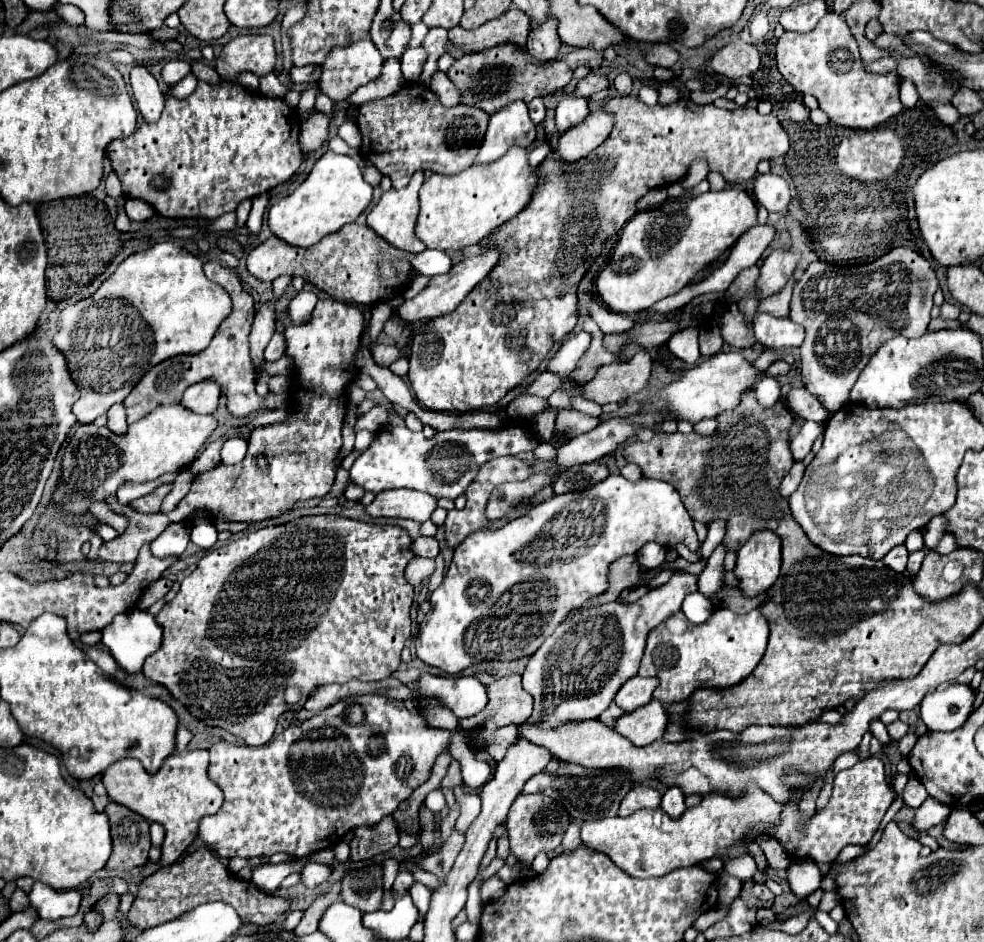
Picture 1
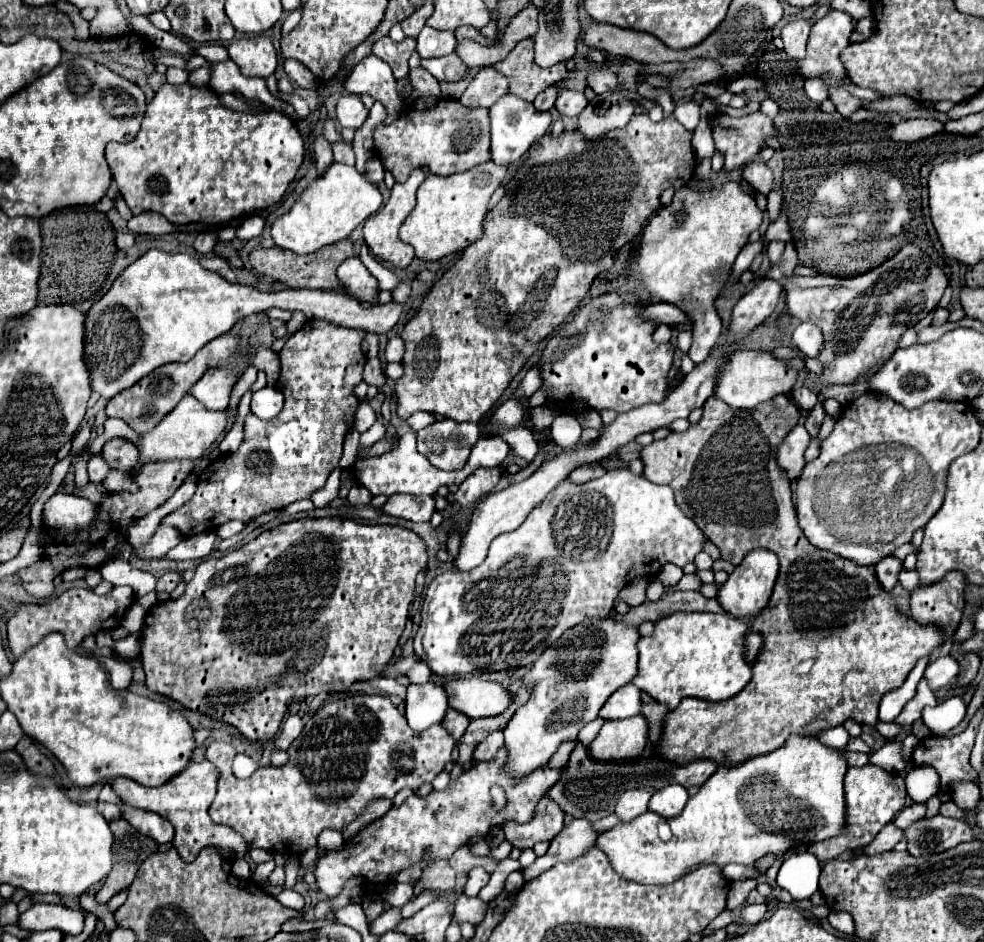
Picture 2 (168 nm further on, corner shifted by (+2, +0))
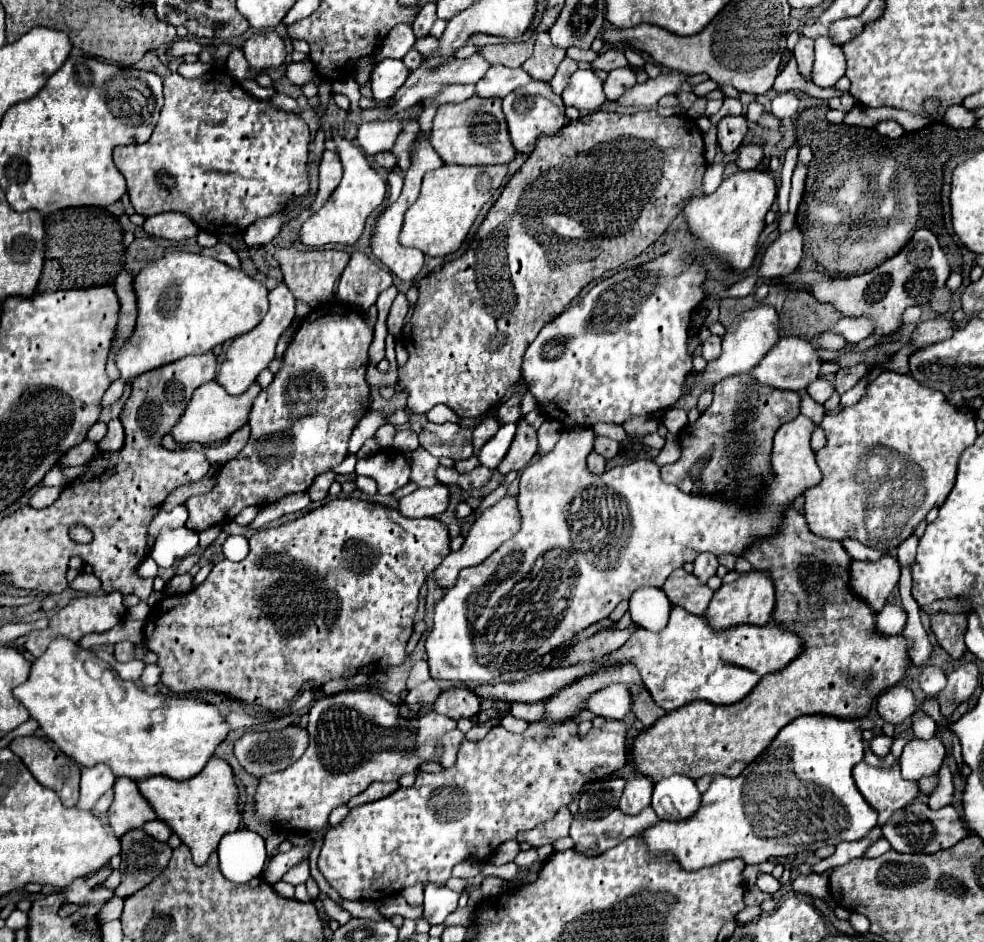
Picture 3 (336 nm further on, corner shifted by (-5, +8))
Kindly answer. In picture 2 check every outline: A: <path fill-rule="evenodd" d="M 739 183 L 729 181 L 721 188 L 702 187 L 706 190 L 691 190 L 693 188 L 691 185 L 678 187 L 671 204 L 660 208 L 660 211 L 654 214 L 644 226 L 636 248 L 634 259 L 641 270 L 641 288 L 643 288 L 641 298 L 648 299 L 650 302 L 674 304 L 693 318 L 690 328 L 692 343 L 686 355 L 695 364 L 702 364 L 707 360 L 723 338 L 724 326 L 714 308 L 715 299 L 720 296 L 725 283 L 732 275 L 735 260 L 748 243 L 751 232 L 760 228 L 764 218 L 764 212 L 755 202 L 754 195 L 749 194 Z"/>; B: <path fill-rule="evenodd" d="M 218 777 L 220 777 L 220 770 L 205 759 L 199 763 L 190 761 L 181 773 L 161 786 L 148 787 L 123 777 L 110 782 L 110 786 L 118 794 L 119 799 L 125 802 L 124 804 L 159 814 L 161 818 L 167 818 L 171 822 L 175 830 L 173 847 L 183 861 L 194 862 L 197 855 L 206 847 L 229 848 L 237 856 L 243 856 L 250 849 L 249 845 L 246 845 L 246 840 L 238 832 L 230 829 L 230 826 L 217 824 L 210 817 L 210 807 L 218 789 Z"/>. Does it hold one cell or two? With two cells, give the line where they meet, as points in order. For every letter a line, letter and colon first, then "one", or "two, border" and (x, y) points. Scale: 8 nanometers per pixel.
A: one
B: one

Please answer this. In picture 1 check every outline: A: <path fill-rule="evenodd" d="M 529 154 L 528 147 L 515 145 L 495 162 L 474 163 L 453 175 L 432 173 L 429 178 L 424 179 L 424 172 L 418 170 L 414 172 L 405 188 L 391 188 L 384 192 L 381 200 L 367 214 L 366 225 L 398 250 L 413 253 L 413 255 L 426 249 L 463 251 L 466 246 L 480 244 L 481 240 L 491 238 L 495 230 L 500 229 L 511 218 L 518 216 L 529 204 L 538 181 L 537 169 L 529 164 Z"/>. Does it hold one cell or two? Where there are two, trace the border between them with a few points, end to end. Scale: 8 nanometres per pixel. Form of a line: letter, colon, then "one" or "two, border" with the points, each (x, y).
A: two, border (424, 179), (417, 195), (419, 211), (414, 226), (414, 233), (426, 248)

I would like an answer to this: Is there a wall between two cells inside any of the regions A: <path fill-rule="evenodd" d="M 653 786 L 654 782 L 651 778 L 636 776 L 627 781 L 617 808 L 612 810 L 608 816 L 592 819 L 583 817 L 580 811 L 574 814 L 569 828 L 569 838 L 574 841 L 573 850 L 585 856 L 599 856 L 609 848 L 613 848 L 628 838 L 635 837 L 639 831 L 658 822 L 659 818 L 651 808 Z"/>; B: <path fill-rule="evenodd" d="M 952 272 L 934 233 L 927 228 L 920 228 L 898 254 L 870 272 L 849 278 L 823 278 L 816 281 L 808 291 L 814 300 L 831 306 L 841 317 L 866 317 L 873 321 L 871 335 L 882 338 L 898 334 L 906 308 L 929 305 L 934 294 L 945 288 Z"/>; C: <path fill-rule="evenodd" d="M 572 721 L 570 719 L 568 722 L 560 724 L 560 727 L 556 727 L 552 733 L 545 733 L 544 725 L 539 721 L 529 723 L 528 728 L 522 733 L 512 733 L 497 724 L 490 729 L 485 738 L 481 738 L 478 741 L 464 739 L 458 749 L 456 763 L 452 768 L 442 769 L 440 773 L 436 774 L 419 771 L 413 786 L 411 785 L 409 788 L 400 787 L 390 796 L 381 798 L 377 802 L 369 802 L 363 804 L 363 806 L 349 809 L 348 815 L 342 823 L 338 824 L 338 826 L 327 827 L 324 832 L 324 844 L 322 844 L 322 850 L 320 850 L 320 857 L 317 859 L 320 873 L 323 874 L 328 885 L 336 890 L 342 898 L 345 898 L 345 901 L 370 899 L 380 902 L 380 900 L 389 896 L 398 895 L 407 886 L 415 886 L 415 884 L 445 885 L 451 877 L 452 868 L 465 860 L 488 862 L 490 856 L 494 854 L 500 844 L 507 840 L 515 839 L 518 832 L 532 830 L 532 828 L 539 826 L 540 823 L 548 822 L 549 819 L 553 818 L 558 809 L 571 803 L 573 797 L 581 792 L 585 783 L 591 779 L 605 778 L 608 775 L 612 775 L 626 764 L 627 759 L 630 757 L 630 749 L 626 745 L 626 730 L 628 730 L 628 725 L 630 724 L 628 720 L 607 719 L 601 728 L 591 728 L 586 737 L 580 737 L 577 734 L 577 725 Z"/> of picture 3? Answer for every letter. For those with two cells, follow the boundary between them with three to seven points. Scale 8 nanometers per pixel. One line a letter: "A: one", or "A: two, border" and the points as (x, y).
A: two, border (650, 807), (642, 809), (637, 814), (626, 814), (617, 808)
B: one
C: one

